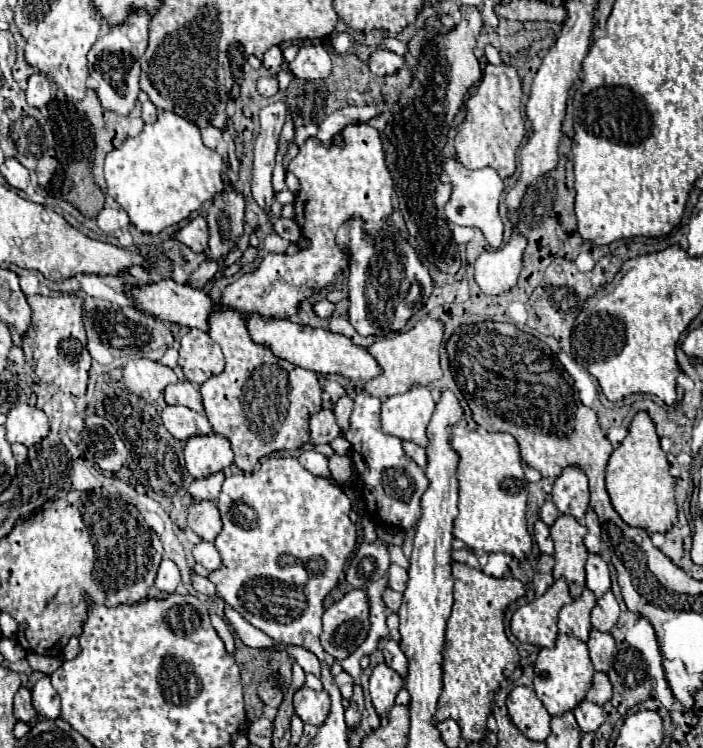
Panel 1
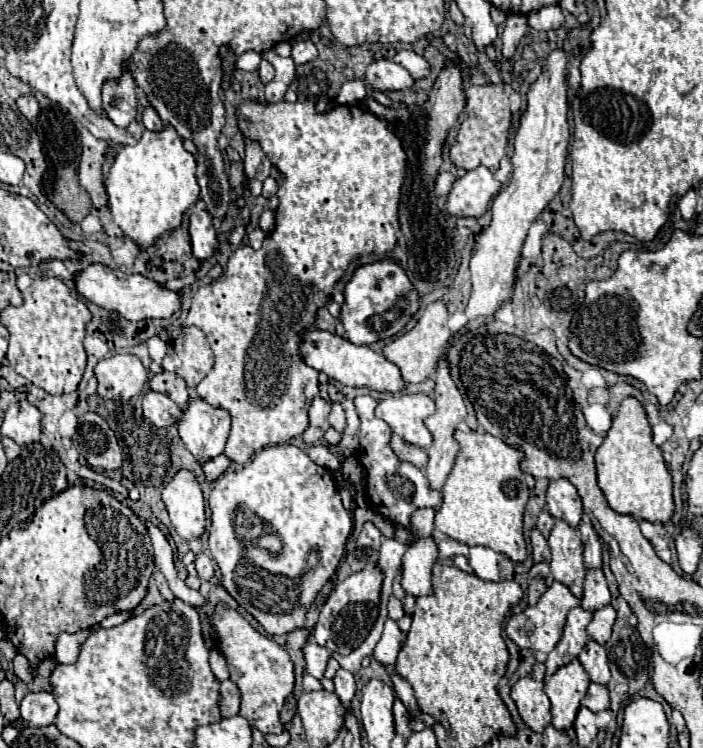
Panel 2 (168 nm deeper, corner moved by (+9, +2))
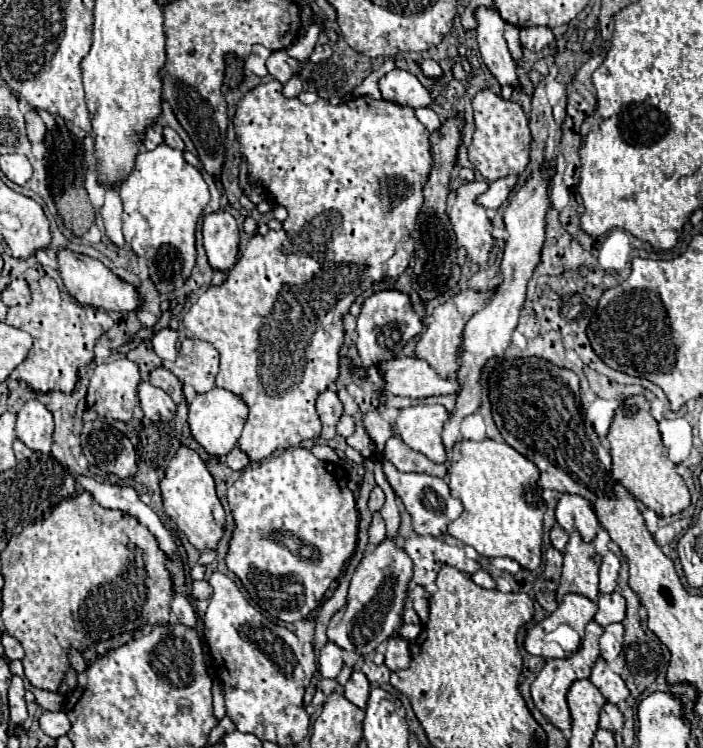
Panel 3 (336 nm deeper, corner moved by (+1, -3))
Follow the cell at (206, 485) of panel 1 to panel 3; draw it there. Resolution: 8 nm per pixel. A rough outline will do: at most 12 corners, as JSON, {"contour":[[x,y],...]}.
{"contour":[[238,447],[224,457],[226,467],[242,471],[250,463]]}

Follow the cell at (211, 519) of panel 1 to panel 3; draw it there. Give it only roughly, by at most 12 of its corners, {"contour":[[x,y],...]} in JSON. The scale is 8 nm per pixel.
{"contour":[[180,447],[164,511],[198,551],[216,549],[224,509],[198,453]]}

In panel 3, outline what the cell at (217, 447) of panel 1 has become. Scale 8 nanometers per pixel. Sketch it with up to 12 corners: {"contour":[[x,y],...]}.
{"contour":[[214,387],[194,397],[188,425],[210,455],[236,447],[246,403]]}

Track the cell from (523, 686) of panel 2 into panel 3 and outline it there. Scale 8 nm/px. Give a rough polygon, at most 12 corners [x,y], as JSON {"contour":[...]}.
{"contour":[[596,621],[578,651],[548,659],[530,687],[536,709],[560,731],[570,729],[566,691],[590,677],[600,655]]}

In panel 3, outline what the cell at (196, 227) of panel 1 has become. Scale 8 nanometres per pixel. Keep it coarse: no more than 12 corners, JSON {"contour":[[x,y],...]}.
{"contour":[[228,211],[204,215],[202,235],[210,267],[230,271],[240,241]]}

